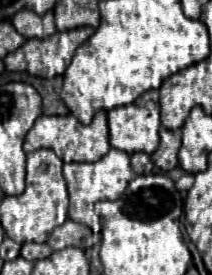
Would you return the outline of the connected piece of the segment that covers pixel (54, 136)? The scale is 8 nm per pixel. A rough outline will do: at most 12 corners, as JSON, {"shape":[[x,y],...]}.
{"shape":[[107,112],[39,116],[23,150],[51,148],[63,162],[109,150]]}

